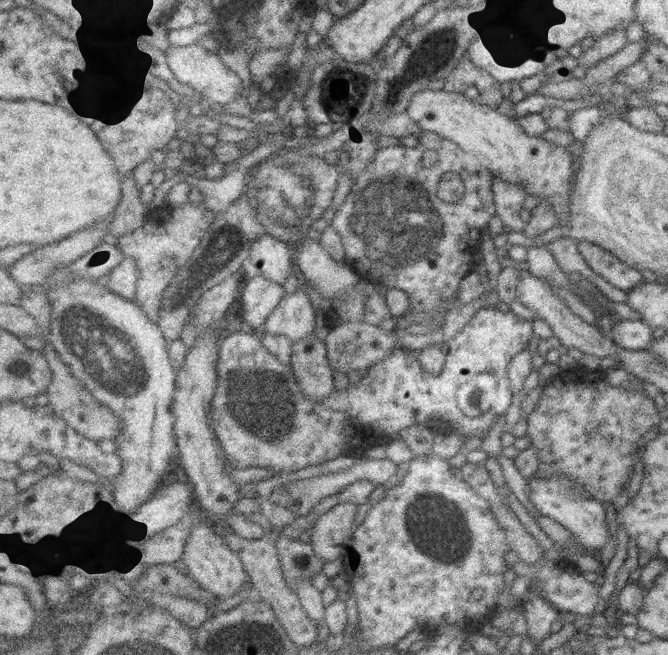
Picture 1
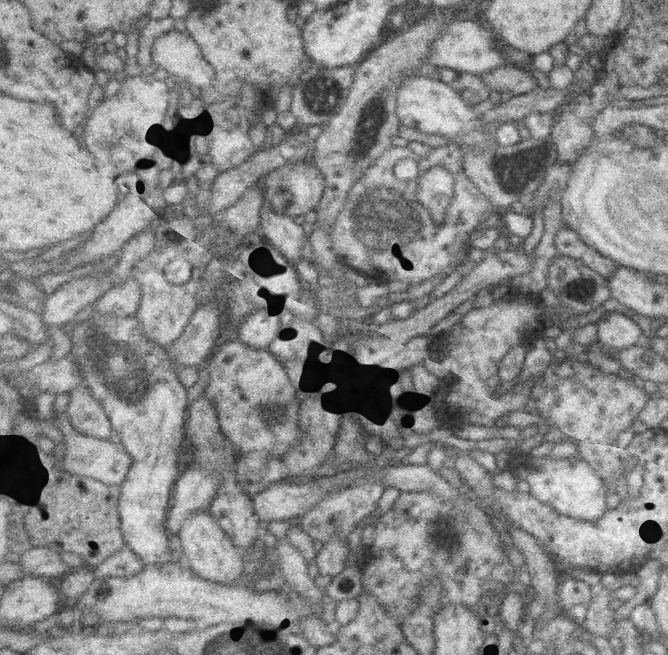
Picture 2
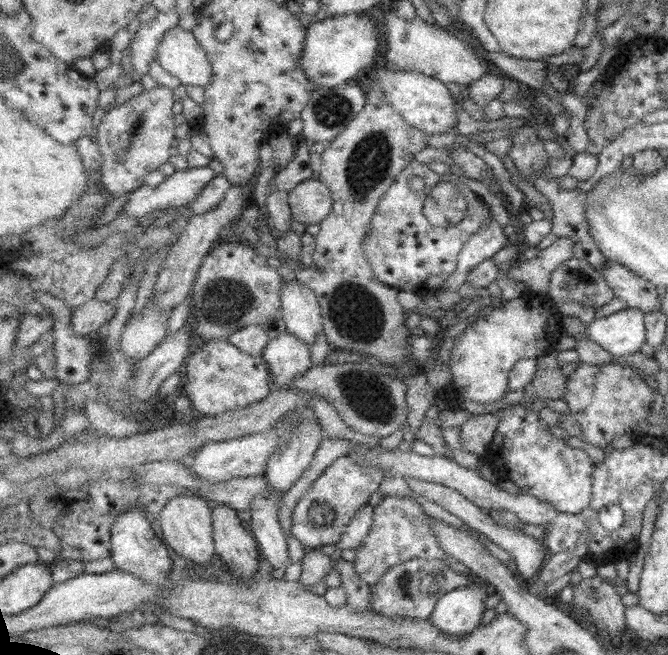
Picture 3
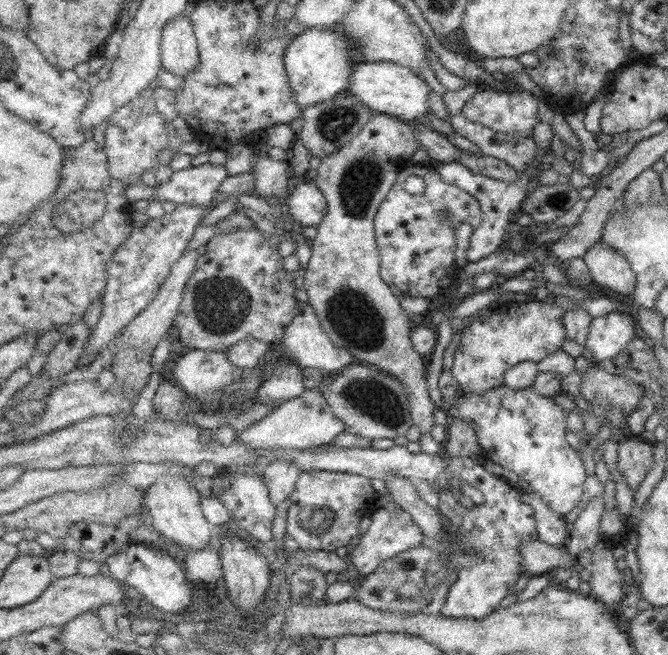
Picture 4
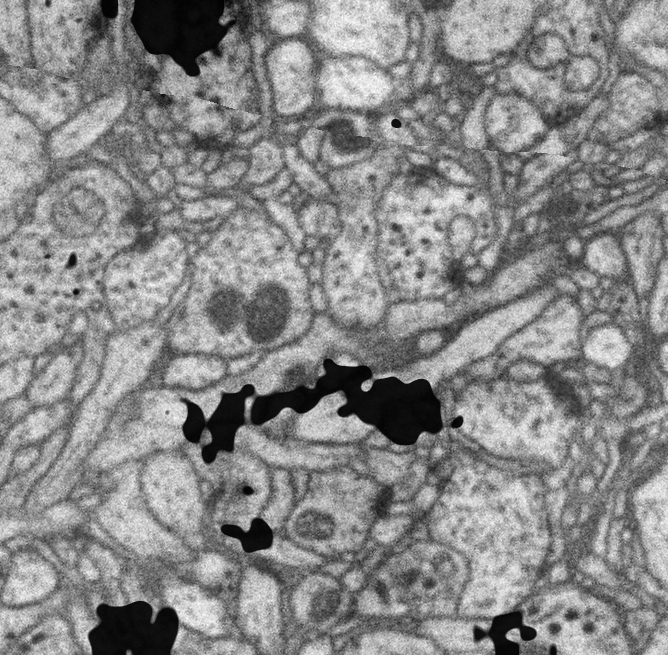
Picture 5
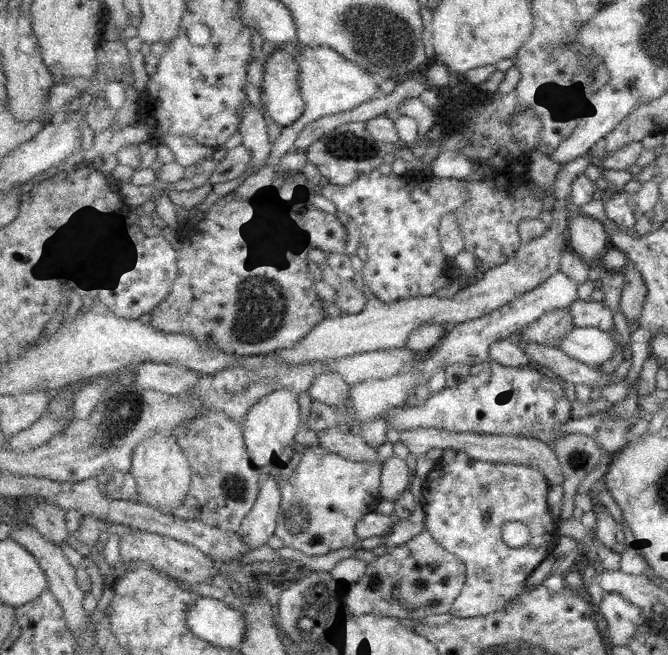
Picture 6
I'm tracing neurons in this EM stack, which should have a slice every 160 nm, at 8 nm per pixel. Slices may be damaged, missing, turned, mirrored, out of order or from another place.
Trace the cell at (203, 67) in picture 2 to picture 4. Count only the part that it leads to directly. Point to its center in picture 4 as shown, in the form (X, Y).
(181, 51)

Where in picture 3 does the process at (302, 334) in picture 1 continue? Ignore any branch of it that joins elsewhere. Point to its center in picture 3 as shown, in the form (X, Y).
(288, 356)

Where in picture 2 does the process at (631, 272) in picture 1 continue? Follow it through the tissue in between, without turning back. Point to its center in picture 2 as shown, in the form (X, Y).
(569, 242)

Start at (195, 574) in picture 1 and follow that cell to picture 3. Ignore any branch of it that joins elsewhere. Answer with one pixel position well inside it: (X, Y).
(188, 523)

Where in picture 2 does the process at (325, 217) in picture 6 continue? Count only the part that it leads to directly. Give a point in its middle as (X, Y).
(301, 188)

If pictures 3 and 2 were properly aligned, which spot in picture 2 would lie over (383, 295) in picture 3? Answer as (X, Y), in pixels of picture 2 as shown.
(373, 289)

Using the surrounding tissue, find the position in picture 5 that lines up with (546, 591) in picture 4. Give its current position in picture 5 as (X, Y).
(554, 592)

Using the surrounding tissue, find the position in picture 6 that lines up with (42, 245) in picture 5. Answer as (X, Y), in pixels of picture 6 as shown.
(34, 244)

